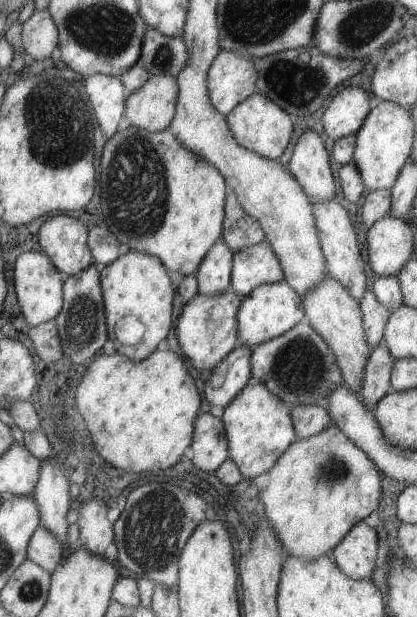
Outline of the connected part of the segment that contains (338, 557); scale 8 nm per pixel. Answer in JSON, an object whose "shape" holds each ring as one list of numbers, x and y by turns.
{"shape":[[361,520,349,528,328,555,348,578,374,579,377,533]]}

